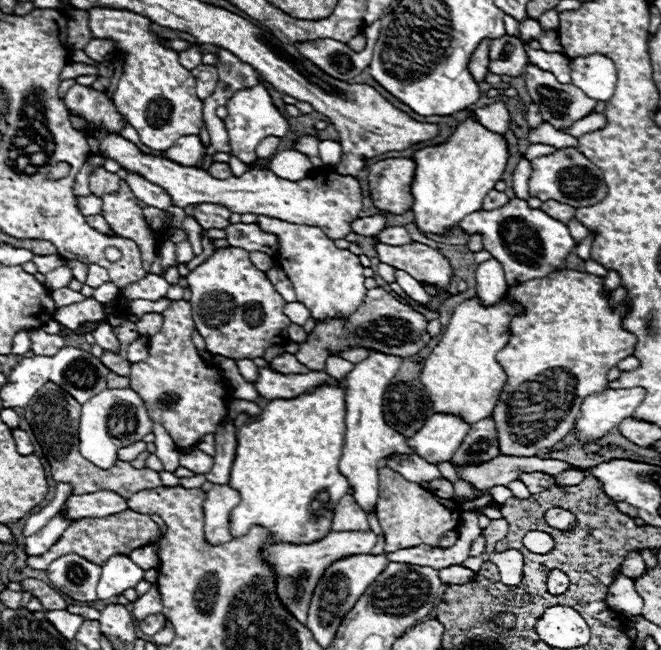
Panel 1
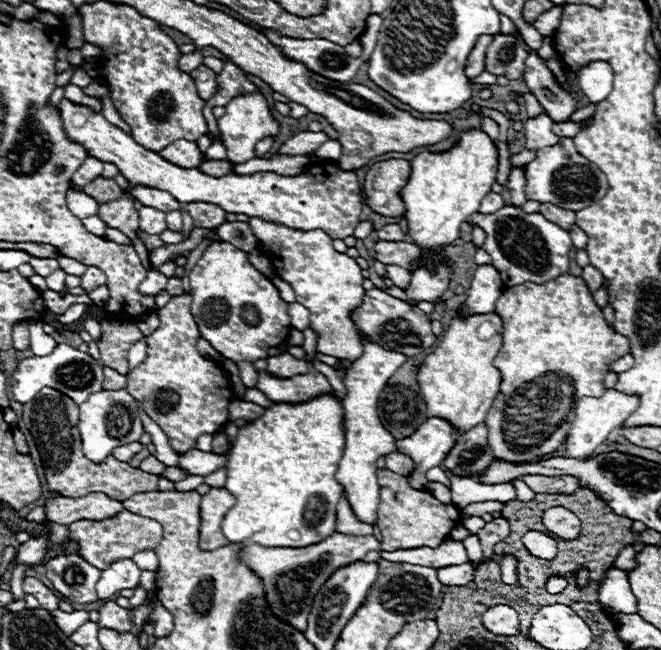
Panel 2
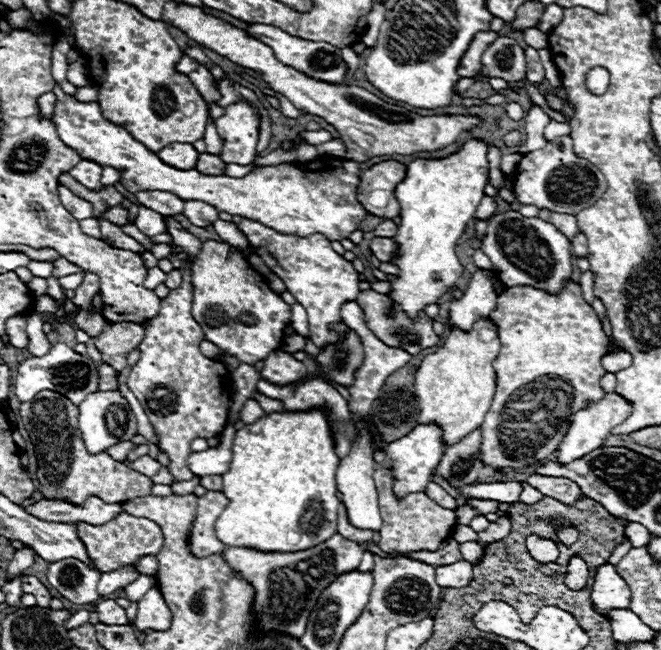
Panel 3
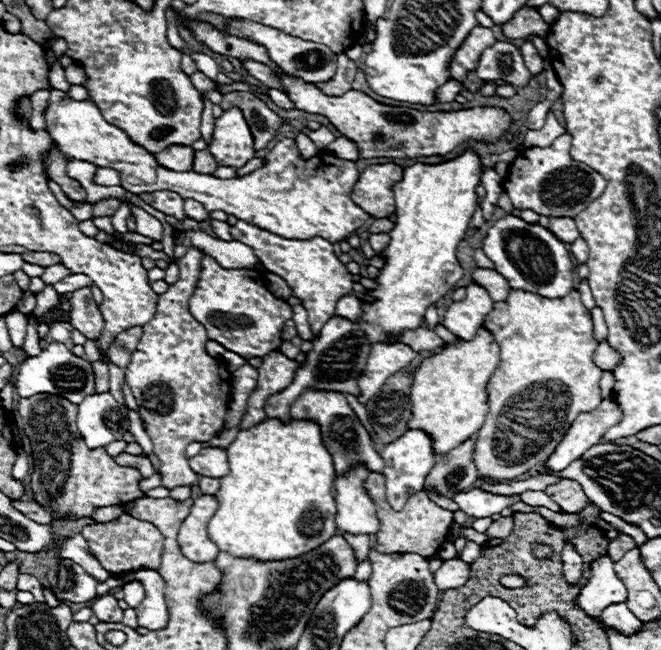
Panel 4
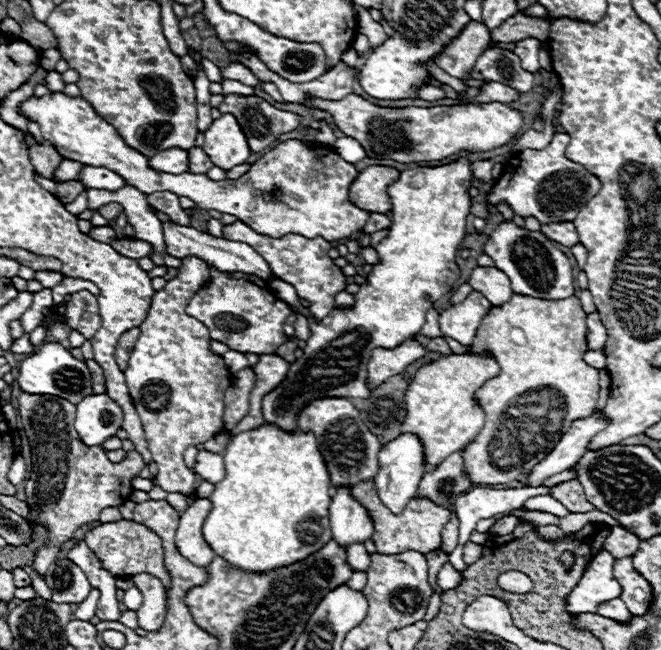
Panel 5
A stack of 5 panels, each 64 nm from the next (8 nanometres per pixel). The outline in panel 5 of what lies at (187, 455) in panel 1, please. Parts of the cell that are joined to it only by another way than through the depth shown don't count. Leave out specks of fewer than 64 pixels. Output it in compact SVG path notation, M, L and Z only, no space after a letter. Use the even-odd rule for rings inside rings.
M198 452L196 456L196 464L194 464L194 472L200 480L206 480L206 482L220 482L224 478L224 460L220 454L214 454L214 452Z

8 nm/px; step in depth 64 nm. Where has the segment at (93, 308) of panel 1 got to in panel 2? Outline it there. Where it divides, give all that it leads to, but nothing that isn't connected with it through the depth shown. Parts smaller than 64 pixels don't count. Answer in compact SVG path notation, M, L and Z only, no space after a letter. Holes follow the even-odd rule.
M72 304L62 316L58 316L58 322L62 322L62 324L68 326L68 324L84 318L86 312L88 312L88 306L86 304Z

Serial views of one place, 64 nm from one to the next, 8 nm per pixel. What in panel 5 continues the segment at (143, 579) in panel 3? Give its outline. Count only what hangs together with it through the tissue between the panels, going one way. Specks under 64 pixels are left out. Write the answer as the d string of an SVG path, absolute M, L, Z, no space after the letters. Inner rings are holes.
M132 586L130 590L126 590L126 596L124 596L122 602L124 602L124 606L126 606L128 610L134 610L134 612L136 612L136 610L142 606L142 594Z

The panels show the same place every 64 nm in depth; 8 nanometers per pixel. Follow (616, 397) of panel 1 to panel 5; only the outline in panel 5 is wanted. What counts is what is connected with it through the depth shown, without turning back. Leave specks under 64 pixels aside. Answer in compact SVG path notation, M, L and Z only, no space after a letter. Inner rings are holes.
M600 412L592 414L584 420L576 420L572 424L572 428L568 428L568 432L554 446L554 450L540 464L536 464L536 468L532 468L532 472L528 472L526 484L540 486L546 478L578 464L578 460L586 452L588 440L592 440L592 436L598 434L604 426L606 426L606 422L600 420Z

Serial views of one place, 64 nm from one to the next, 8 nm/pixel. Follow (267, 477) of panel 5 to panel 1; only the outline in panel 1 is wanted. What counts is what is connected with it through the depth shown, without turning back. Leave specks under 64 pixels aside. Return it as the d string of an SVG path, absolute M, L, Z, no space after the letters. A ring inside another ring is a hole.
M320 386L304 396L292 398L292 400L272 400L266 402L262 406L262 414L248 418L248 422L244 426L238 428L238 442L236 442L236 456L232 462L232 470L230 470L230 486L240 494L240 504L230 512L232 520L230 520L230 534L234 538L244 536L254 524L266 528L270 532L270 538L274 542L284 542L284 544L312 544L316 540L322 540L324 536L330 534L330 526L332 526L332 518L334 518L334 508L338 504L338 500L342 496L348 494L348 480L344 476L340 476L338 470L338 462L342 458L342 451L344 448L344 435L345 435L345 398L346 392L340 386Z

